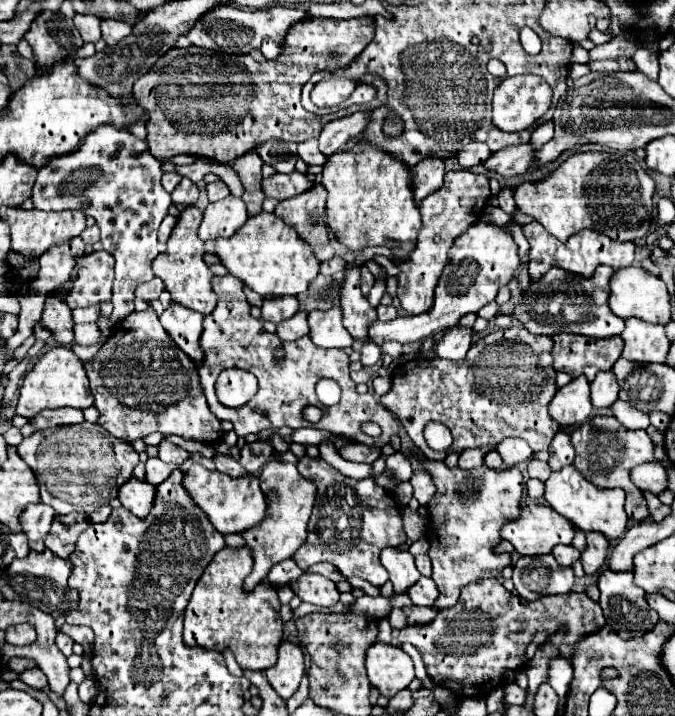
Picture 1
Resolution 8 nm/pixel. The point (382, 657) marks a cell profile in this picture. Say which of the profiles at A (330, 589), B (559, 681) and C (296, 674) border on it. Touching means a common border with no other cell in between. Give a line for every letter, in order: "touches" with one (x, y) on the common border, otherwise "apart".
A: apart
B: apart
C: apart

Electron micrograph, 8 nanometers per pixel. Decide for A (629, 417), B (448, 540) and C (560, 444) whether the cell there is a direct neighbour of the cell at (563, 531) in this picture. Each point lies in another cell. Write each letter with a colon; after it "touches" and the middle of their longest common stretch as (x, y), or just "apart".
A: apart
B: touches (510, 521)
C: apart

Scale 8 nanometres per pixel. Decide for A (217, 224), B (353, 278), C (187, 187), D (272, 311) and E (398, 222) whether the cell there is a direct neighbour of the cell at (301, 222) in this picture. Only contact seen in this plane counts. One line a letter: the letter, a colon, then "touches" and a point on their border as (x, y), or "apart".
A: apart
B: apart
C: apart
D: apart
E: touches (325, 207)

